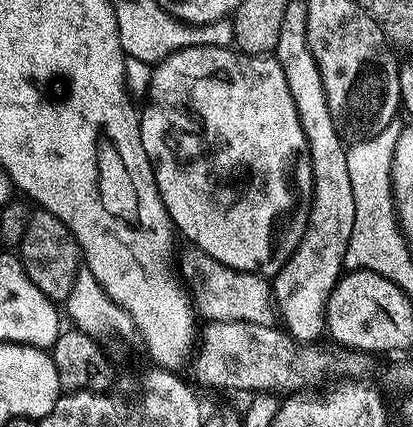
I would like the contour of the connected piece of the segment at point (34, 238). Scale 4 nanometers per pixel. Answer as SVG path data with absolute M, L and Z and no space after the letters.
M33 210L30 225L26 225L26 237L18 245L18 258L24 264L24 272L42 289L42 293L60 305L68 300L74 287L76 274L82 266L82 252L76 238L66 229L58 217L49 211Z

